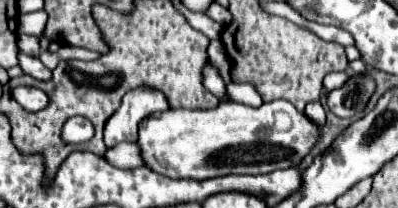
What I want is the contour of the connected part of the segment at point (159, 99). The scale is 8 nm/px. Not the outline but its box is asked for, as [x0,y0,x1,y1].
[105,87,167,147]

